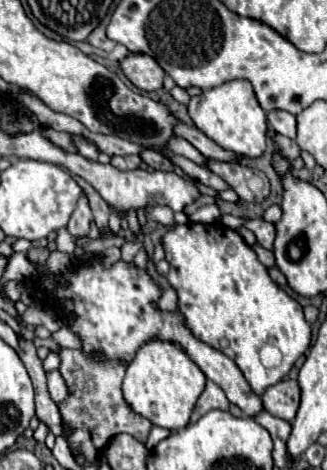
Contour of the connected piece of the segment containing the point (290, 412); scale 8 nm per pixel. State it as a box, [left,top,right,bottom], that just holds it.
[262,379,300,421]

